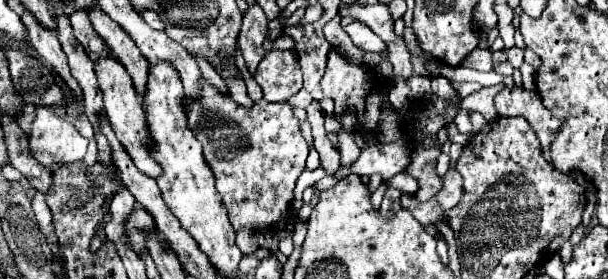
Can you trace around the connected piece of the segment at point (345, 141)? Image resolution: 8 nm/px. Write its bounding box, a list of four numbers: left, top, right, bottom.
[335,130,361,166]

